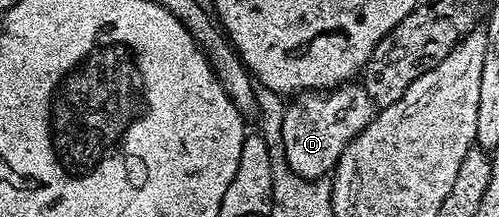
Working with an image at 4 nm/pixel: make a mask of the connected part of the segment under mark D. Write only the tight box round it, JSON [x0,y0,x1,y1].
[283,81,373,180]

